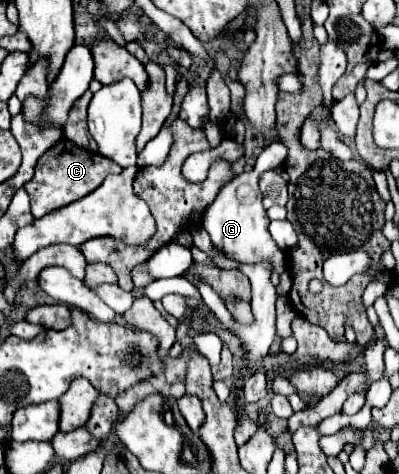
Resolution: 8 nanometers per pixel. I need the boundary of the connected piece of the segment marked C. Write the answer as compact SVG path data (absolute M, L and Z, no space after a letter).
M63 138L37 160L35 174L25 184L25 190L31 196L31 212L35 218L41 218L55 210L61 210L67 204L81 200L81 196L87 196L89 192L93 192L97 188L97 184L101 184L101 180L105 180L107 174L117 174L121 170L123 168L119 164L113 164L113 160L109 160L101 154L87 152L85 148L79 148L77 144Z

